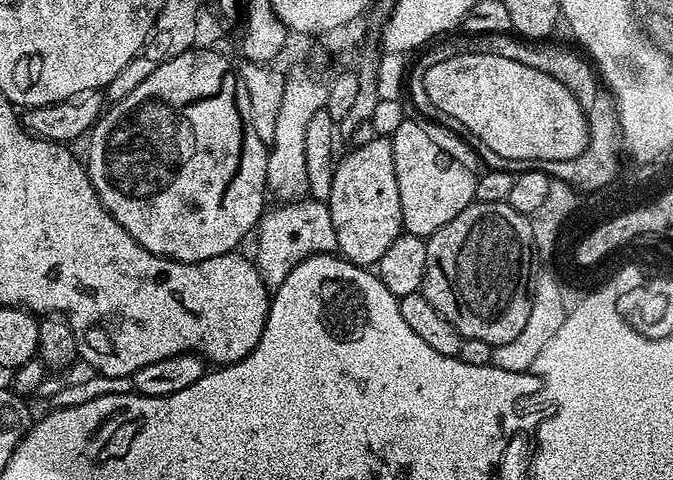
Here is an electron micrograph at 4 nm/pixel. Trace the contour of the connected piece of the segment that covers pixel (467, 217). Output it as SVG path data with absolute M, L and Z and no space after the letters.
M473 202L470 206L466 206L466 210L462 210L462 214L458 214L458 218L453 218L450 222L446 222L446 226L439 228L433 236L427 237L426 274L424 275L423 294L434 306L434 310L438 310L438 314L442 314L442 318L446 318L446 322L450 322L450 326L454 326L454 330L458 330L463 339L478 338L478 342L486 342L495 346L511 342L526 327L526 318L530 318L530 306L532 305L530 281L534 276L531 258L531 228L528 219L529 217L511 208L507 202L503 204L498 202Z

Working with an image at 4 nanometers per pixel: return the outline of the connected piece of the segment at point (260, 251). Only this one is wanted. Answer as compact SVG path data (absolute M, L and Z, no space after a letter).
M323 199L296 200L293 204L284 204L281 208L274 209L273 212L272 209L265 211L254 229L254 240L255 236L256 256L254 255L254 263L257 270L260 271L262 282L269 290L275 290L284 281L286 274L290 274L290 270L294 270L294 266L298 266L298 262L302 262L308 256L332 254L337 251L334 222L330 218L328 205Z

